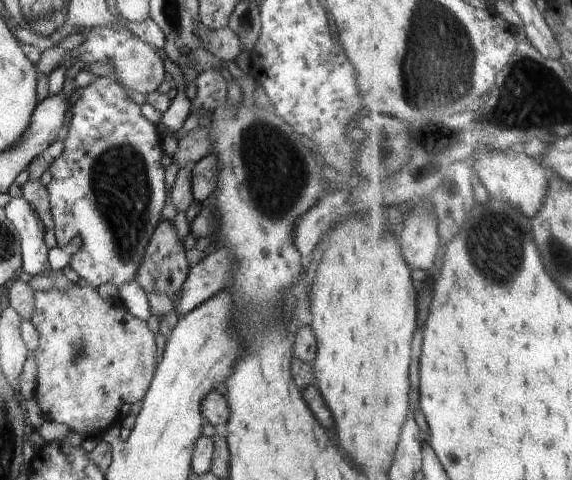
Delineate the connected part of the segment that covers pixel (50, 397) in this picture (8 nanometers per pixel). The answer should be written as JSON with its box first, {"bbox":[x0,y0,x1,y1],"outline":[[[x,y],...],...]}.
{"bbox":[30,283,157,438],"outline":[[[76,283],[75,287],[71,285],[67,291],[57,291],[55,288],[48,291],[36,291],[34,301],[35,311],[30,321],[33,327],[39,333],[39,344],[35,353],[35,361],[37,362],[37,386],[34,390],[34,397],[41,408],[45,421],[57,421],[63,425],[67,425],[71,431],[82,433],[87,438],[101,438],[104,431],[111,426],[117,426],[120,421],[120,409],[125,403],[135,403],[141,401],[149,389],[152,377],[154,376],[157,365],[157,346],[155,346],[155,334],[150,327],[135,317],[115,296],[111,299],[103,299],[94,287],[87,283]]]}

